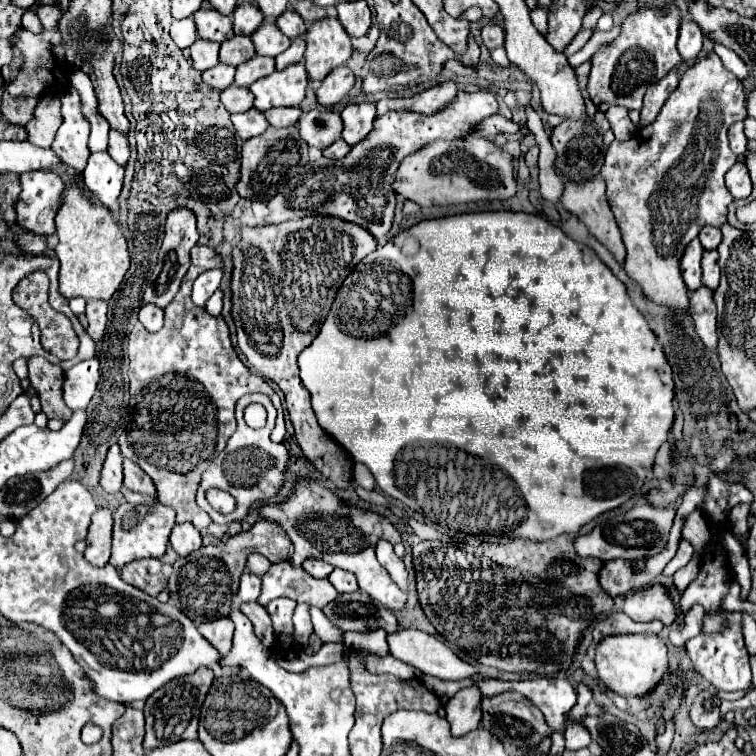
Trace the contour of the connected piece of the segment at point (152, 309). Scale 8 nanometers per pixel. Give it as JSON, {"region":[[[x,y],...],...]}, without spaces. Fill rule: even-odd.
{"region":[[[145,304],[139,310],[139,322],[149,330],[149,332],[157,332],[163,328],[163,310],[157,308],[155,304]]]}

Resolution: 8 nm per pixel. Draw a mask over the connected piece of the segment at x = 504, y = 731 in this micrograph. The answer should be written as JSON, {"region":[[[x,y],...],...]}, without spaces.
{"region":[[[503,692],[493,698],[483,698],[483,712],[485,712],[485,716],[481,720],[481,726],[485,730],[493,732],[493,736],[497,736],[503,744],[513,744],[521,750],[537,748],[545,736],[553,734],[553,728],[549,728],[545,724],[543,712],[533,702],[529,702],[529,698],[525,698],[517,692]]]}

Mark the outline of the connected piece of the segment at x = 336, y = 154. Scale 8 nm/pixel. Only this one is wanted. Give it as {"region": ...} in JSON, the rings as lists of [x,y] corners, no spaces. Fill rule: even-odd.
{"region":[[[337,140],[337,142],[333,142],[329,148],[323,150],[323,156],[325,156],[325,158],[343,158],[349,150],[351,150],[351,146],[345,144],[345,140]]]}

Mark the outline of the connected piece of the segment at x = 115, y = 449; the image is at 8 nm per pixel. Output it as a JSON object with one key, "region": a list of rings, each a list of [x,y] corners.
{"region":[[[113,444],[107,452],[107,458],[103,462],[103,470],[101,470],[101,488],[105,492],[119,492],[119,488],[123,486],[123,470],[121,470],[121,450],[119,444]]]}

